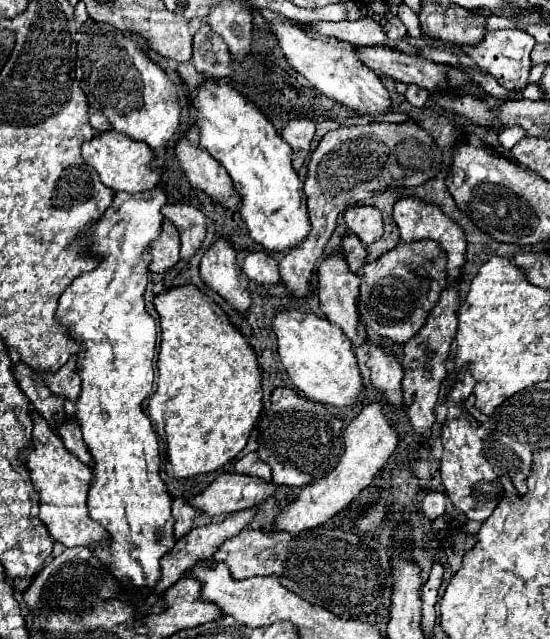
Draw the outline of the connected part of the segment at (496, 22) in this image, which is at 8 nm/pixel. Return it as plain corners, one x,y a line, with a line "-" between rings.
489,16
487,22
485,22
485,30
491,32
495,28
513,28
515,22
511,22
509,18
503,18
503,16

